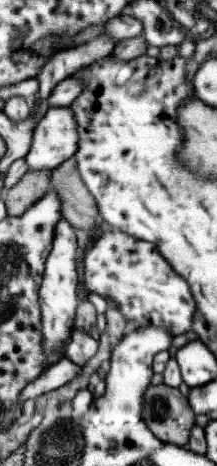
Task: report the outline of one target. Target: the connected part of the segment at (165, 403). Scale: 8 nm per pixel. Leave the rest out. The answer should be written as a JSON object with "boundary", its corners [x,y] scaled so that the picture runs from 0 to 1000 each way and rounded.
{"boundary":[[[756,822],[682,826],[641,869],[650,901],[728,944],[848,957],[876,921],[899,912],[899,888],[857,850]]]}

